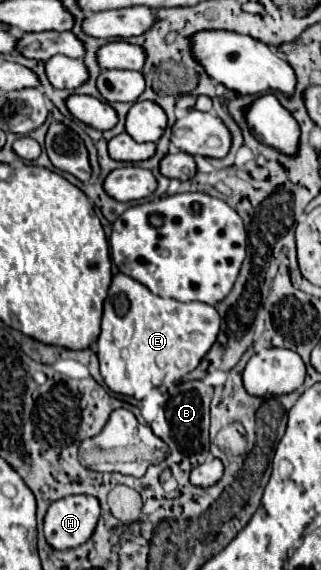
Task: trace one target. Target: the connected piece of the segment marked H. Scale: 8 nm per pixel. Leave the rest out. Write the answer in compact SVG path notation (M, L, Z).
M66 496L56 500L44 518L46 542L56 550L78 548L92 534L100 516L94 496Z

